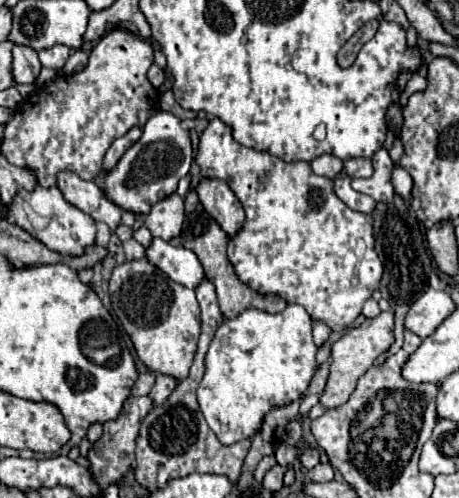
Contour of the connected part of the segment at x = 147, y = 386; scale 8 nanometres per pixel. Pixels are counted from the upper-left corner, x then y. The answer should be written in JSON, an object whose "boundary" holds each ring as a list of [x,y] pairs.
{"boundary":[[[154,372],[142,374],[142,376],[136,380],[134,388],[132,388],[132,396],[146,396],[146,394],[150,394],[150,390],[152,390],[152,386],[154,386],[154,380],[156,380],[156,374],[154,374]]]}

